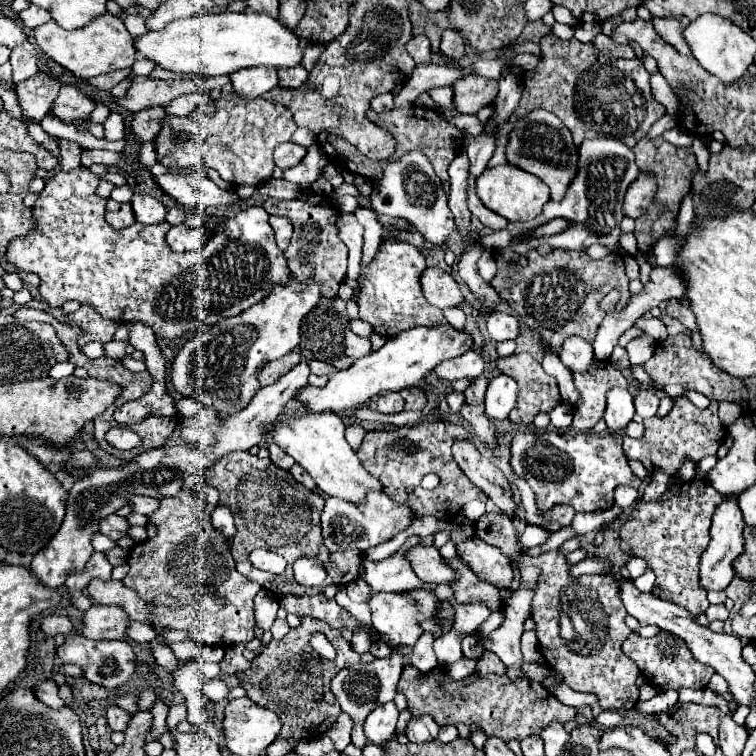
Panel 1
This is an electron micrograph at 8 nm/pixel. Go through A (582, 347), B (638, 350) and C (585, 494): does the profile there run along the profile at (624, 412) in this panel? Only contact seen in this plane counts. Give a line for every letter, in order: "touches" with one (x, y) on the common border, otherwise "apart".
A: apart
B: apart
C: touches (615, 432)

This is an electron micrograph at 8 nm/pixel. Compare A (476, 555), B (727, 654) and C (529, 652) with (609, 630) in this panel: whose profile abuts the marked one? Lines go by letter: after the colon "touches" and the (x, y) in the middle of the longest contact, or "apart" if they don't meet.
A: touches (493, 545)
B: touches (621, 599)
C: touches (538, 644)

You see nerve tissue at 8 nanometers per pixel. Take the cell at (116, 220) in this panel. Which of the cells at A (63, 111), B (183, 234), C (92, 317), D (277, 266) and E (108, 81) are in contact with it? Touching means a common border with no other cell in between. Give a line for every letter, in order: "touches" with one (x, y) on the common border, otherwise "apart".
A: apart
B: apart
C: apart
D: touches (110, 224)
E: apart

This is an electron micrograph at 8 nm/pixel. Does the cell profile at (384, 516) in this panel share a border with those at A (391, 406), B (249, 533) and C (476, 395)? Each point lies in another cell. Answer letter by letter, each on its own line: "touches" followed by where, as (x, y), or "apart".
A: apart
B: touches (323, 539)
C: apart

